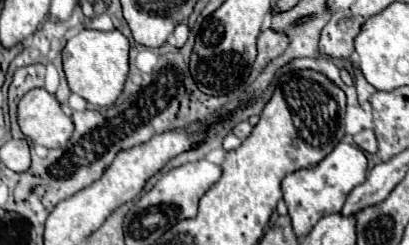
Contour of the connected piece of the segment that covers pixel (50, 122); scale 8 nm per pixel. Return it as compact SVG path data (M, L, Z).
M45 88L29 90L21 98L17 118L23 134L47 148L65 148L73 134L73 120Z

